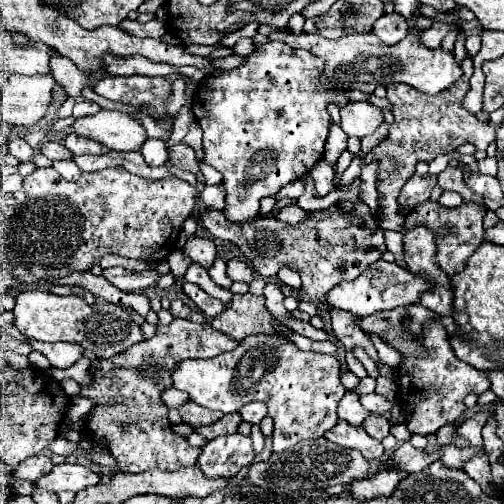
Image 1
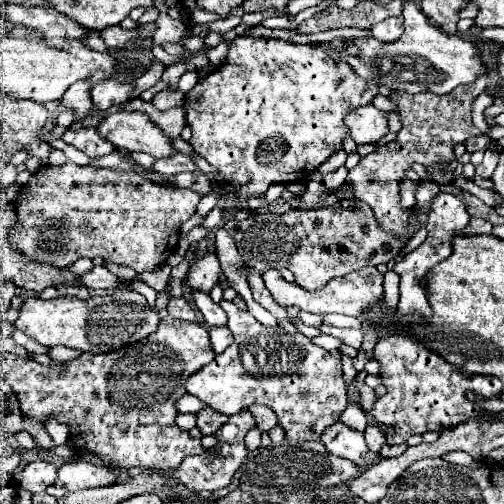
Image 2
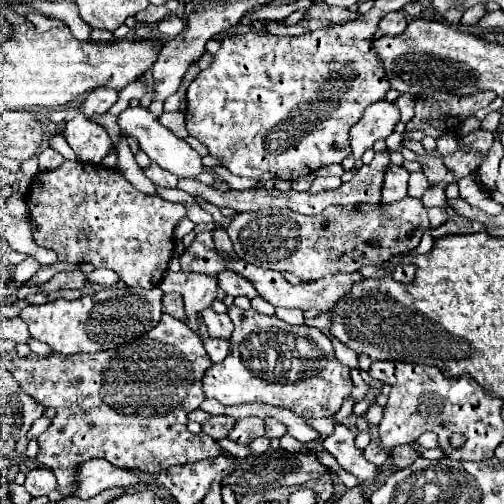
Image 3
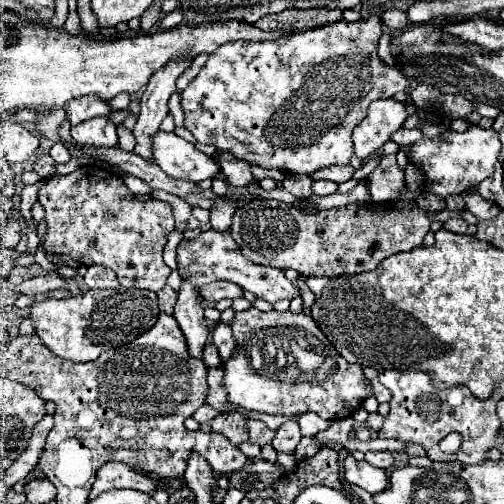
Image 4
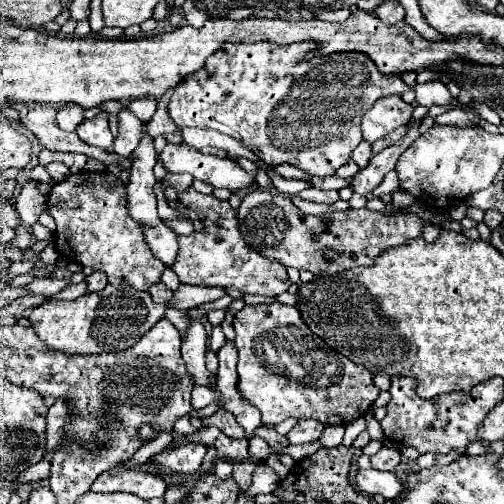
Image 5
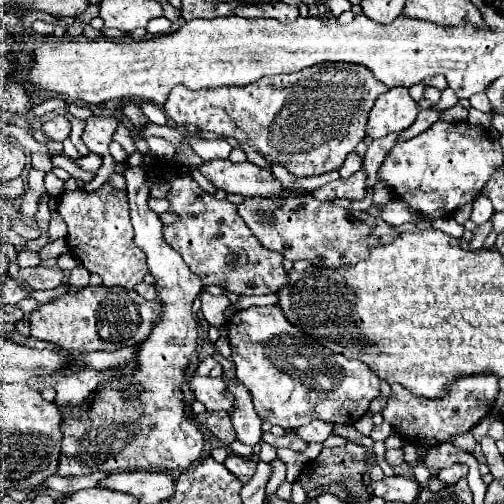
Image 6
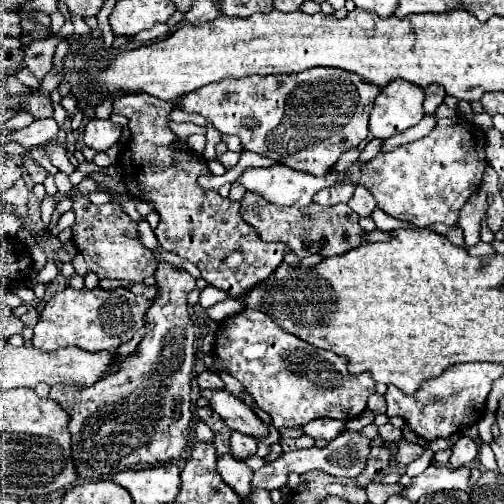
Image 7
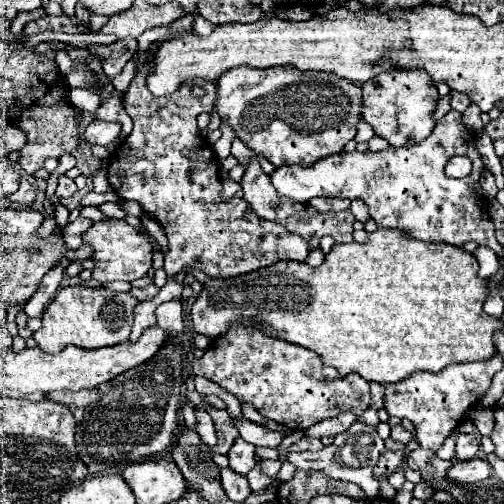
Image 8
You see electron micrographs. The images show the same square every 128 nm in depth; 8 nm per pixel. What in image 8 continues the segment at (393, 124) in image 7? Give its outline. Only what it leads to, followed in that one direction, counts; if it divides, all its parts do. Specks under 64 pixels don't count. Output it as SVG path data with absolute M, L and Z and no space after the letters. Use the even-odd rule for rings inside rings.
M386 70L362 86L364 110L362 118L374 128L376 136L390 142L390 146L414 146L428 138L434 128L432 114L438 102L438 90L424 70Z

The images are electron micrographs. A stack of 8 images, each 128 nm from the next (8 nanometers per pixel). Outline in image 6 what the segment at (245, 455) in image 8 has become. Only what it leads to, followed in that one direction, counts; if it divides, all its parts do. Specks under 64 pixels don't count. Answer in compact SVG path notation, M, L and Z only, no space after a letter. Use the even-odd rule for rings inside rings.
M226 382L230 392L236 396L236 408L232 410L232 426L236 430L236 440L240 440L246 446L256 446L262 438L260 424L262 420L258 418L250 392L240 384L240 382Z

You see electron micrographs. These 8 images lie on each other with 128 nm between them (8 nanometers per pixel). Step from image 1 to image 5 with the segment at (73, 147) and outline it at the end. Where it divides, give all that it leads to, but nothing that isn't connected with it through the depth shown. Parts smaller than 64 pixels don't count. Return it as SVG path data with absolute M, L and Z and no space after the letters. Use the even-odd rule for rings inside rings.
M98 114L92 120L84 120L78 128L76 134L80 136L82 142L90 144L90 146L100 146L106 152L112 152L112 144L114 144L114 136L108 128L108 114Z

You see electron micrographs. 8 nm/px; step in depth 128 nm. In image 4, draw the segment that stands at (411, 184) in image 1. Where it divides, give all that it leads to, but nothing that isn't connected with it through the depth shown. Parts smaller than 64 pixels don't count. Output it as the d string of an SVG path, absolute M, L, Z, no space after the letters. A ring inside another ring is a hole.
M396 154L384 156L366 182L374 202L394 200L404 186L404 172L396 164Z

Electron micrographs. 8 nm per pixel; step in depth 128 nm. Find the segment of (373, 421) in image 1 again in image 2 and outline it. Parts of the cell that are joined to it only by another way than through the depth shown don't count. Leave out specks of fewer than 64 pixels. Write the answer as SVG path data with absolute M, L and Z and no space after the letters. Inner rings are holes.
M368 424L366 432L364 432L364 438L366 438L366 444L368 444L370 452L376 452L376 454L378 454L380 448L386 444L384 432L382 432L382 428L380 428L378 424Z

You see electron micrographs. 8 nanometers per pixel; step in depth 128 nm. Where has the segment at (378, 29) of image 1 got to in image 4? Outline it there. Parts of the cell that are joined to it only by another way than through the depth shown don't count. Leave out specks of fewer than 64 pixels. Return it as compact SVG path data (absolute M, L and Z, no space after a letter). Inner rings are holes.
M388 8L388 10L384 10L382 22L384 22L384 26L390 28L390 30L404 30L404 28L408 26L406 14L404 14L402 10L398 10L398 8Z

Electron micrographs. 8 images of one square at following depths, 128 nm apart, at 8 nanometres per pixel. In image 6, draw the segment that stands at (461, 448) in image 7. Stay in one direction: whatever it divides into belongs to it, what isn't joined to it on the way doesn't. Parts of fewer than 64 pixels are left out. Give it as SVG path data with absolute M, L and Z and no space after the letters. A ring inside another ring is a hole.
M454 464L450 468L444 468L438 472L440 480L446 484L446 486L454 486L462 476L468 474L468 466L466 464Z

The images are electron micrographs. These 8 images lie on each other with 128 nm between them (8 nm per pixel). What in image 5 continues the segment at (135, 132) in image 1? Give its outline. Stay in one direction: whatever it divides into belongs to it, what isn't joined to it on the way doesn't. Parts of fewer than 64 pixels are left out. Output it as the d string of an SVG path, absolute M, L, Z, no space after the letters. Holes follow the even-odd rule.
M166 144L160 160L168 172L188 172L214 188L228 188L236 192L256 184L254 176L232 158L206 156L188 144Z

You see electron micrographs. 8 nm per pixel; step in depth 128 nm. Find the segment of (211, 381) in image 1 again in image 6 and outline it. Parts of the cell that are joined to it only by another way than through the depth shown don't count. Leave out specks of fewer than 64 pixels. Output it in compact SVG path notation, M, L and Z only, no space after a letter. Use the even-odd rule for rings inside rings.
M252 306L226 320L232 362L238 380L252 394L260 418L286 430L296 430L312 420L352 424L360 420L372 398L380 394L380 380L360 360L350 360L304 336L288 324L276 306Z

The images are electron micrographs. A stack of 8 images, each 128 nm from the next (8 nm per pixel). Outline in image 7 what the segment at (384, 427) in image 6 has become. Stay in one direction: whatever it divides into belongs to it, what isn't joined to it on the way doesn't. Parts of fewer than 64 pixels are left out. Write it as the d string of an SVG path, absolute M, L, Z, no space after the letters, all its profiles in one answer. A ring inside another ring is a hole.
M392 424L380 426L380 434L382 434L382 438L388 440L388 442L400 442L400 440L402 440L402 428L394 428Z

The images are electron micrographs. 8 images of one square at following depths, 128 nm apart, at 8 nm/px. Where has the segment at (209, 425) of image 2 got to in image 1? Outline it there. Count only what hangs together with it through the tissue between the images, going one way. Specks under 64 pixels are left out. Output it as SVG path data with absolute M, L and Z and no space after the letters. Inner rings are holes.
M196 402L184 404L184 406L180 408L180 414L182 414L182 418L186 420L186 424L190 424L190 426L194 426L194 428L214 424L214 422L218 422L218 418L224 416L222 412L208 410L208 408L204 408L204 406L198 406Z

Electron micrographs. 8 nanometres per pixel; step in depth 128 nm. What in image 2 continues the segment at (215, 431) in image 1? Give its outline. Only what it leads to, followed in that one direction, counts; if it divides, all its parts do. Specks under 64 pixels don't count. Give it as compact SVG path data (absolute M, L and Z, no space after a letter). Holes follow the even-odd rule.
M244 410L244 412L230 416L228 422L220 428L220 432L216 432L216 438L226 444L238 444L238 442L244 442L246 432L252 430L254 426L256 426L256 420L252 418L250 412Z

